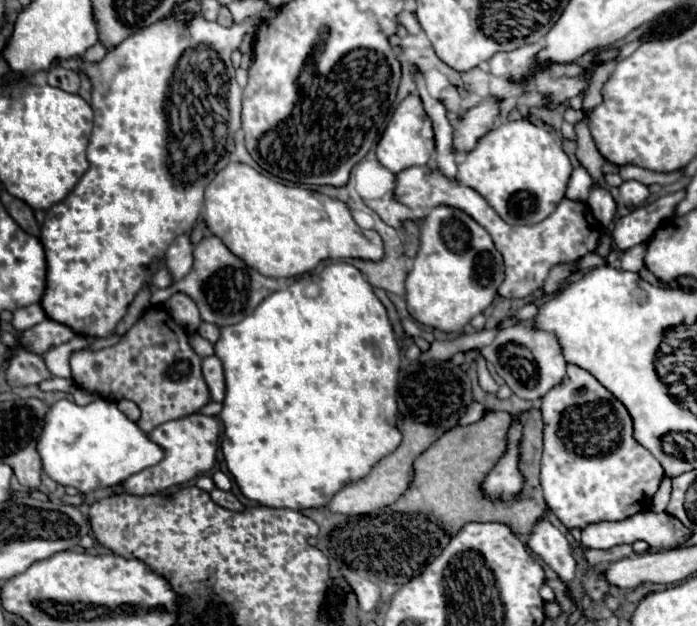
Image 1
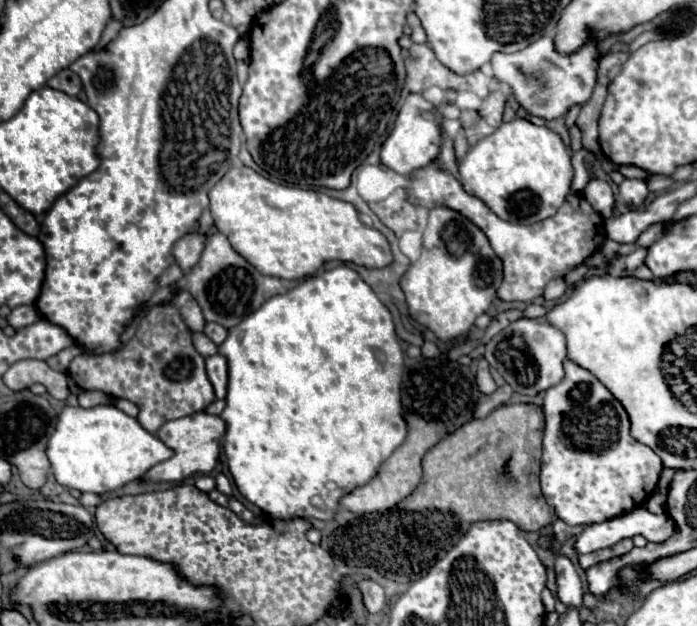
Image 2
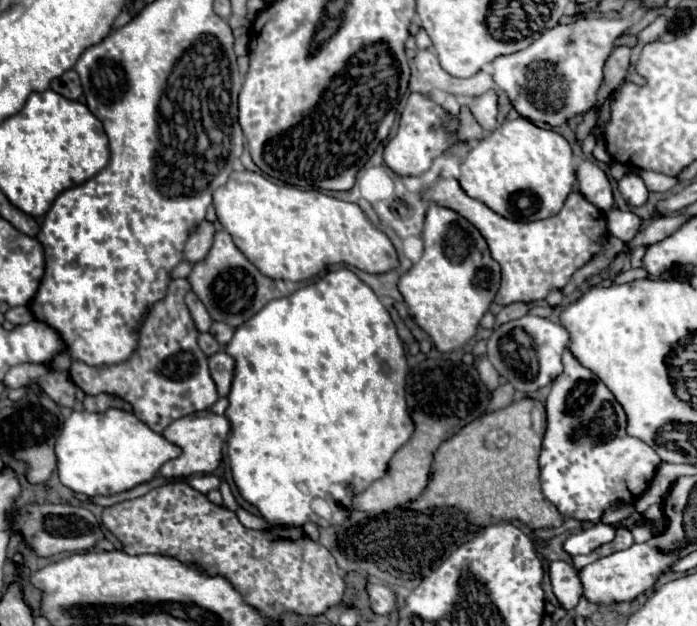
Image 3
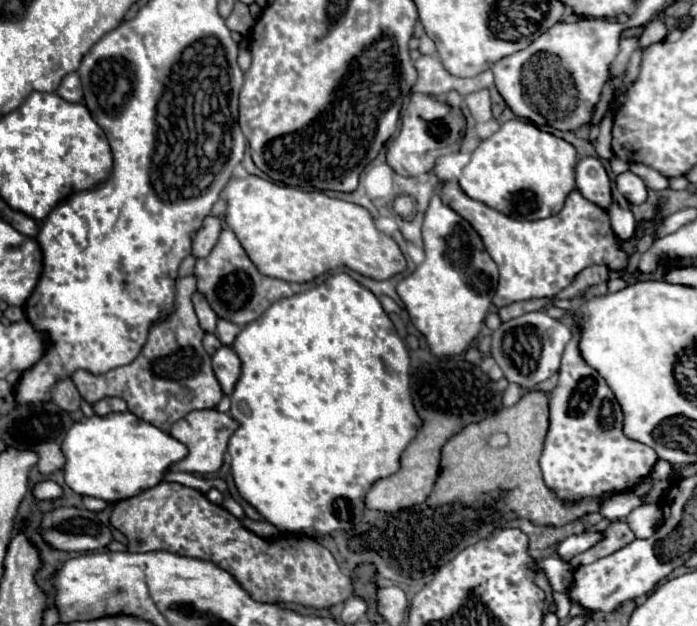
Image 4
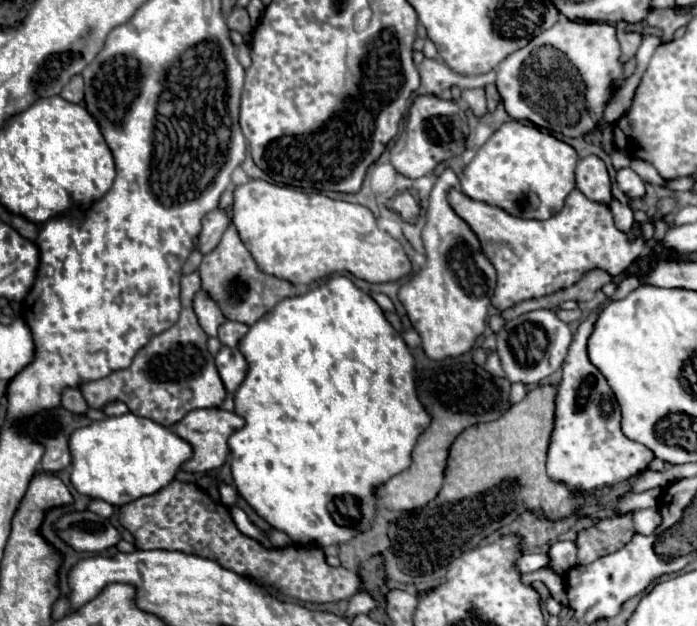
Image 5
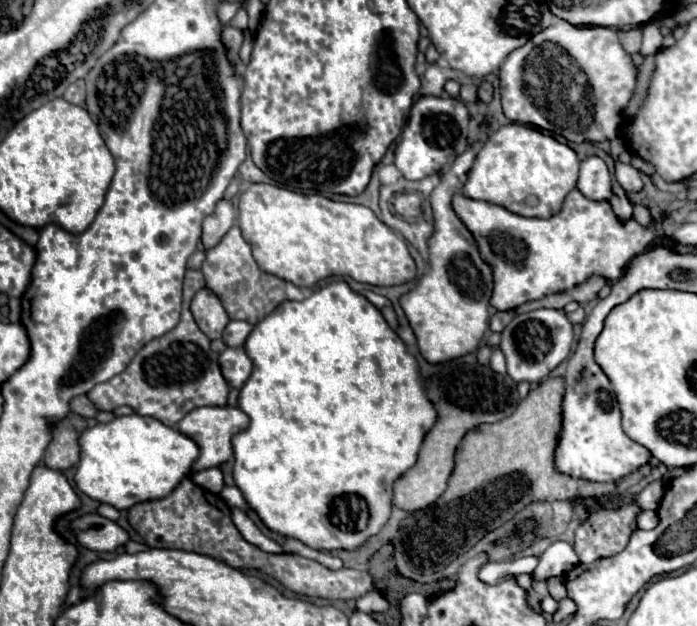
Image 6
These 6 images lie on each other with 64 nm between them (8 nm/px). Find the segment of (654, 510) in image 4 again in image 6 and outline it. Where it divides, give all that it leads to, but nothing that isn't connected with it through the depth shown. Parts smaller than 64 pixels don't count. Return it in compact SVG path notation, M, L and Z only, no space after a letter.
M642 510L640 516L638 516L638 528L642 530L650 530L658 524L658 514L652 512L652 510Z

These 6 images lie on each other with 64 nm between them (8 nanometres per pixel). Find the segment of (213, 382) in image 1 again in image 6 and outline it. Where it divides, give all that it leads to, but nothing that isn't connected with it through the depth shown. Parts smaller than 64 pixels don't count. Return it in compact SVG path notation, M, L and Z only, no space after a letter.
M238 346L238 348L226 348L220 354L218 362L220 362L224 378L234 388L242 388L242 384L250 378L250 372L252 372L252 366L254 366L252 360L250 360L250 356L246 354L246 350L242 346Z

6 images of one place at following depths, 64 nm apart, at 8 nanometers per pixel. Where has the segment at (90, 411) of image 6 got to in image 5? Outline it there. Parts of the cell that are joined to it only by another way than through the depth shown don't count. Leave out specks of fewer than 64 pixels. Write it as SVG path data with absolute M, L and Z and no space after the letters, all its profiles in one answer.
M66 390L62 396L62 408L74 412L74 414L86 414L88 404L84 400L84 396L80 394L80 390Z

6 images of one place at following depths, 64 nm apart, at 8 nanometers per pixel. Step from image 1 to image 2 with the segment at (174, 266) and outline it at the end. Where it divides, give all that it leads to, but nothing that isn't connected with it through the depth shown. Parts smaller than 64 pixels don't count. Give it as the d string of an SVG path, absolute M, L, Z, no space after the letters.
M190 232L182 240L176 242L174 256L176 256L176 262L182 266L184 272L190 272L190 268L194 264L198 264L200 256L202 256L202 248L206 246L206 238L208 236L202 232Z

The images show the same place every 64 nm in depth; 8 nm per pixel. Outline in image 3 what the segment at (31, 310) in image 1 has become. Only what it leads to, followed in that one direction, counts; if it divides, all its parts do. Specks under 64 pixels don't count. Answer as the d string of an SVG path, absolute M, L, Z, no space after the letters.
M14 306L14 308L10 308L4 316L6 316L6 320L10 320L14 326L18 326L18 324L28 324L28 322L34 320L34 316L30 314L28 306Z

